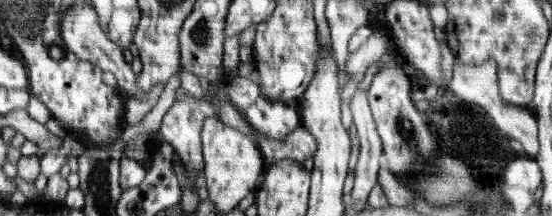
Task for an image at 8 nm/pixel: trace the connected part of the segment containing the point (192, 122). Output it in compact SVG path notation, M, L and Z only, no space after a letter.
M183 94L175 97L172 107L163 116L160 126L159 131L165 136L165 140L172 144L174 151L179 153L179 161L183 163L187 175L191 177L197 177L201 171L204 171L201 131L207 117L219 119L215 107L208 100Z

